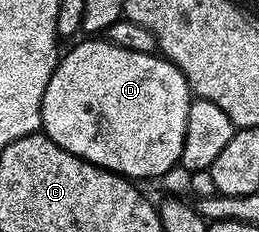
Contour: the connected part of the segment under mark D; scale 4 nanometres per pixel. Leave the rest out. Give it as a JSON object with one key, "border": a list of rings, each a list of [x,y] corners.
{"border":[[[86,40],[79,46],[74,46],[70,51],[63,53],[58,60],[58,67],[52,72],[48,80],[48,88],[44,88],[42,101],[42,128],[41,133],[51,138],[60,148],[72,152],[72,156],[82,158],[101,170],[110,170],[113,174],[120,174],[123,178],[139,180],[138,178],[158,178],[161,174],[169,172],[173,166],[177,167],[182,160],[184,148],[184,128],[188,122],[188,108],[192,101],[190,86],[186,77],[170,63],[167,58],[157,53],[145,54],[144,52],[128,52],[128,48],[120,48],[116,44],[105,40]]]}

